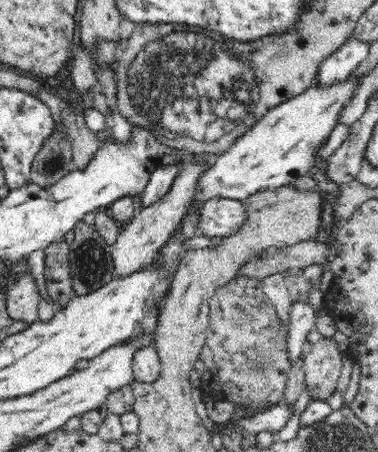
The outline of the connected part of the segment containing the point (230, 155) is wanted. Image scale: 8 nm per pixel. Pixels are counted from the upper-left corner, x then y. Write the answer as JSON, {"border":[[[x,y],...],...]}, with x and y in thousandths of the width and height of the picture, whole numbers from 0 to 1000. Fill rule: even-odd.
{"border":[[[921,170],[894,186],[860,192],[831,186],[815,192],[788,212],[772,212],[770,221],[746,226],[730,239],[704,248],[683,270],[614,316],[603,336],[566,347],[556,367],[534,381],[534,389],[526,389],[524,429],[503,447],[481,487],[471,491],[460,520],[418,553],[410,580],[413,595],[429,613],[421,628],[431,628],[431,635],[415,646],[410,668],[394,675],[394,686],[410,690],[415,704],[444,659],[452,624],[474,591],[479,566],[497,553],[489,549],[489,535],[526,522],[532,456],[561,440],[646,447],[680,425],[770,409],[778,398],[810,389],[836,354],[831,332],[873,301],[878,283],[892,274],[894,252],[926,228],[950,177]]]}

